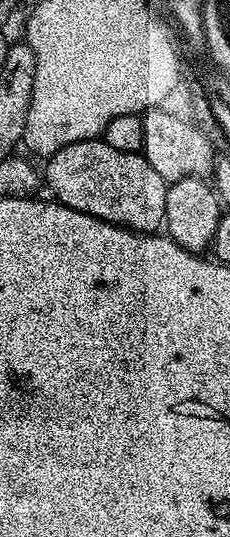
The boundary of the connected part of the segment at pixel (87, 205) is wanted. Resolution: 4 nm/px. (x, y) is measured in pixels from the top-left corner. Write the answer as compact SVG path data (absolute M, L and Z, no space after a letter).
M105 138L72 142L56 154L52 154L46 161L44 168L44 184L50 187L49 195L59 204L68 206L72 210L80 210L89 216L97 216L100 220L107 220L117 228L130 228L133 232L157 233L163 227L166 218L166 190L168 181L160 178L156 170L147 162L142 152L125 152L116 150L116 146L108 146Z

